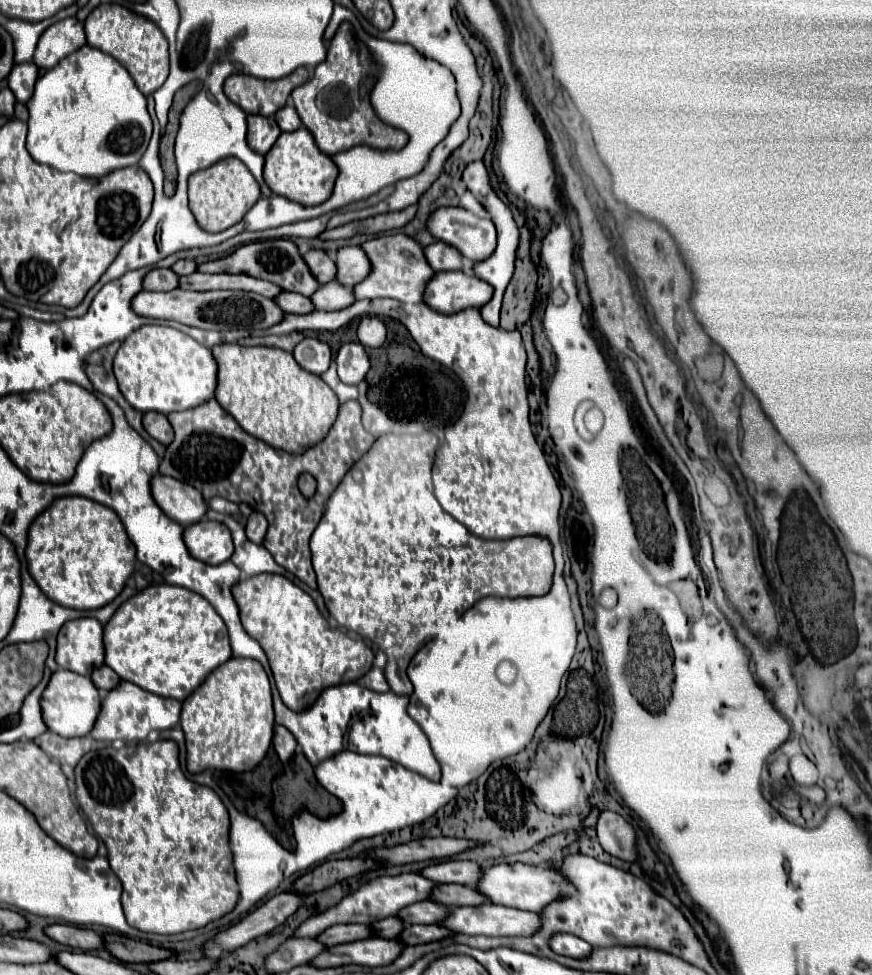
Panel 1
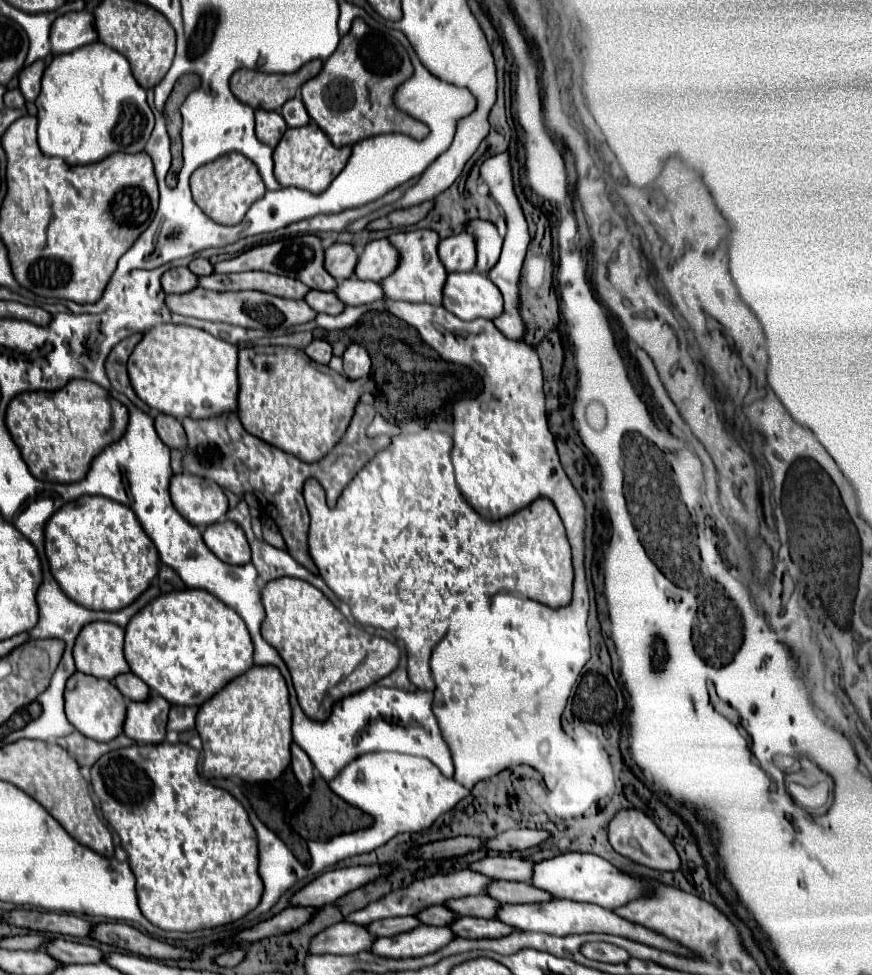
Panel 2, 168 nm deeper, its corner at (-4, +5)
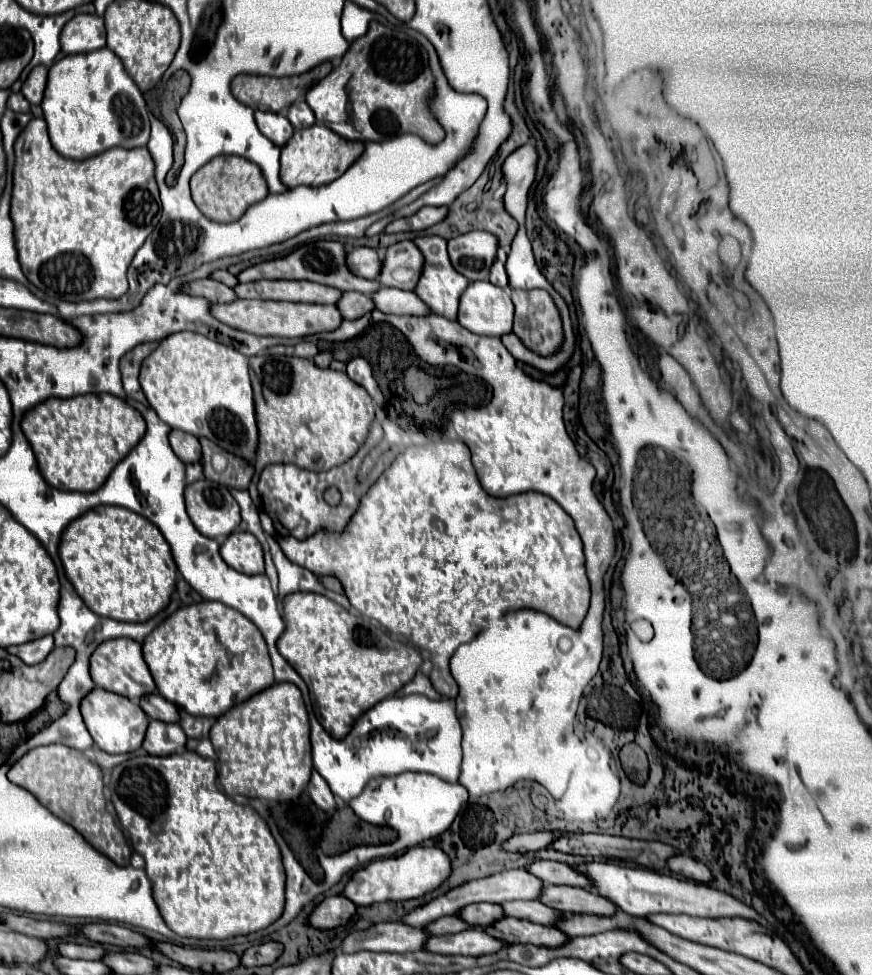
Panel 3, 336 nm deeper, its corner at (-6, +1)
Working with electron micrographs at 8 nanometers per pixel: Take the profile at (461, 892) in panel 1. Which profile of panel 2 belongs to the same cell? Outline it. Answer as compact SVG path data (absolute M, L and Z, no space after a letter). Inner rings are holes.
M495 881L493 885L489 885L487 893L491 897L495 897L497 901L503 901L503 903L545 903L545 901L553 901L553 897L549 897L549 893L545 893L543 889L537 889L535 885L521 883L521 881Z

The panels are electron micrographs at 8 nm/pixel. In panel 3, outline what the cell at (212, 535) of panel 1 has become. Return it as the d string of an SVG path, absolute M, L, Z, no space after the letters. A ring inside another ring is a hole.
M233 531L221 543L219 551L223 561L229 567L237 569L239 573L247 573L247 575L263 573L263 549L251 533Z

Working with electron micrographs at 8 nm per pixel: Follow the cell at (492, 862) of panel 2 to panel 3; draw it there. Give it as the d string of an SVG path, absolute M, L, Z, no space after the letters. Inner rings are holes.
M533 861L523 867L527 873L539 877L547 885L571 885L571 887L585 887L587 883L579 873L571 873L571 865L555 863L555 861Z

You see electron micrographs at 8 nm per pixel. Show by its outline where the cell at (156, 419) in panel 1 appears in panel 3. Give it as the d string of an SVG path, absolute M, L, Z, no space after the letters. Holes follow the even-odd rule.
M173 429L169 433L169 443L175 451L175 455L183 461L183 463L195 463L201 459L201 445L199 439L191 433L183 433L179 429Z

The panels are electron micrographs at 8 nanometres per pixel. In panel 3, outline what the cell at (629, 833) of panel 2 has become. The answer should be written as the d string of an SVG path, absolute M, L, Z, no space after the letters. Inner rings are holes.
M685 853L671 855L667 859L667 869L675 875L681 875L681 877L685 877L689 881L697 881L697 883L705 883L711 879L711 871L703 863L695 861L693 857L689 857Z

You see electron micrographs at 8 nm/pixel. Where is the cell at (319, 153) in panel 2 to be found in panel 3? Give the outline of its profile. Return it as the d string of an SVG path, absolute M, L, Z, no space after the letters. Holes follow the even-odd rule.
M315 123L307 129L295 131L293 137L287 141L287 145L281 149L281 181L289 189L299 185L309 185L309 187L327 185L333 179L341 177L361 153L363 153L361 141L341 139L331 129Z

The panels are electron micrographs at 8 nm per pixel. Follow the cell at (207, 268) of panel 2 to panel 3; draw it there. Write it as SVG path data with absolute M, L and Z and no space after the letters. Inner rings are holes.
M217 269L217 271L213 271L213 273L211 273L211 279L219 281L219 283L223 283L223 285L227 285L227 287L235 287L235 285L237 285L237 279L235 279L235 275L231 275L229 271L223 271L223 269Z

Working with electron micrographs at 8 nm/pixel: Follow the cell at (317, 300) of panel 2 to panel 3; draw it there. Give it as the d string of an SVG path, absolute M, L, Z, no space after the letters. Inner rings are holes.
M347 291L341 295L341 299L335 303L335 307L339 309L343 319L359 319L361 315L365 315L367 311L373 309L373 301L369 295Z

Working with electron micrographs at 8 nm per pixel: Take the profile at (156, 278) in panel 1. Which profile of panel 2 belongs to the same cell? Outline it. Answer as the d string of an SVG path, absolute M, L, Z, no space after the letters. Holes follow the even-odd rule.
M175 267L163 275L161 285L165 293L189 293L197 287L197 275L193 275L187 267Z

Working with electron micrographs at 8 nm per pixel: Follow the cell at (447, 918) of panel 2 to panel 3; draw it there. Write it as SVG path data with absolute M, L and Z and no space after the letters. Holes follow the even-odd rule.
M475 903L475 905L463 907L459 913L455 913L455 917L459 917L461 921L465 921L467 925L473 925L473 927L487 927L487 925L495 923L497 919L501 919L503 911L499 909L499 905Z

